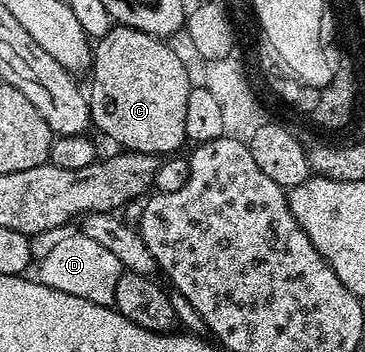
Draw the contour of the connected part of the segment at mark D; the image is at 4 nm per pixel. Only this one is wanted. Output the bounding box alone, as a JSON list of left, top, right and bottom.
[37,232,125,306]

